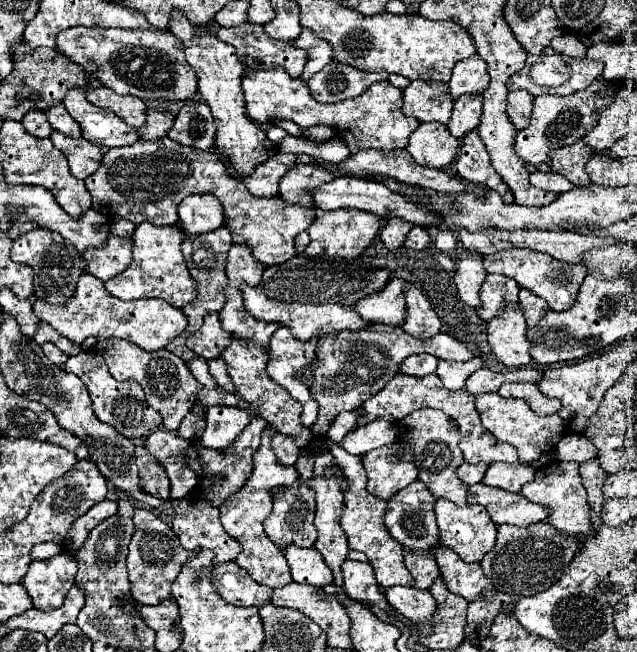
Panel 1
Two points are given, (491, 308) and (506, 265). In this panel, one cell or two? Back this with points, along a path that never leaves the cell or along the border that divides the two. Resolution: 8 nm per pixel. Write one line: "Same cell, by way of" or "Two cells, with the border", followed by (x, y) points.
Two cells, with the border (487, 273), (502, 274), (502, 276), (507, 276), (508, 278), (515, 280), (521, 289)

